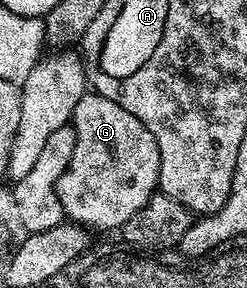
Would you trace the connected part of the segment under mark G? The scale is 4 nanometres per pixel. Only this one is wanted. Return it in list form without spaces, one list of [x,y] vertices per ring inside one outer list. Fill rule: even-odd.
[[[85,91],[82,99],[78,99],[70,124],[76,132],[74,155],[70,155],[70,163],[56,184],[64,216],[69,222],[93,230],[119,230],[157,192],[158,143],[154,143],[154,135],[126,107],[118,107],[118,103],[95,91]]]

